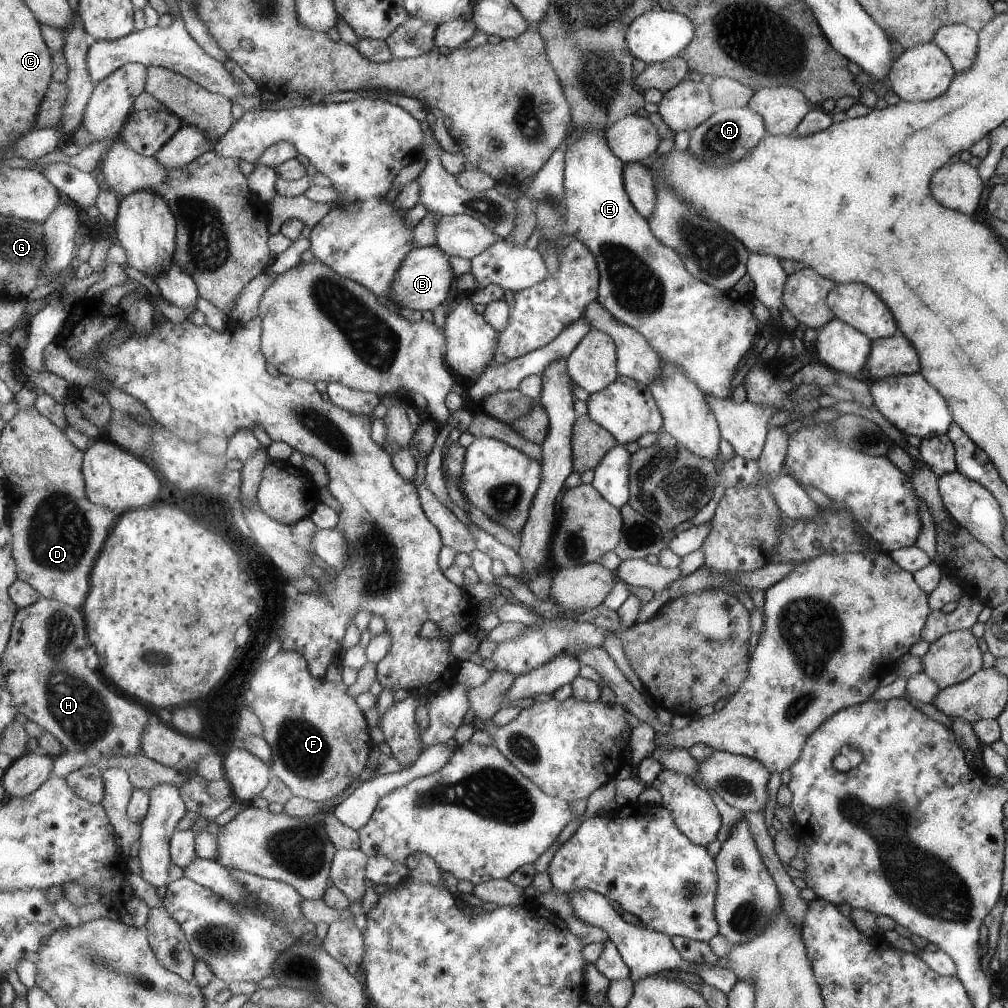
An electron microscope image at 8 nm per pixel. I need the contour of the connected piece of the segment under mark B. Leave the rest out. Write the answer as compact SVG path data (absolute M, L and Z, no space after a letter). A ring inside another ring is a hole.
M437 245L411 250L398 274L395 274L395 283L391 286L388 298L398 307L433 312L437 306L450 298L451 288L456 279L451 258L447 255Z

